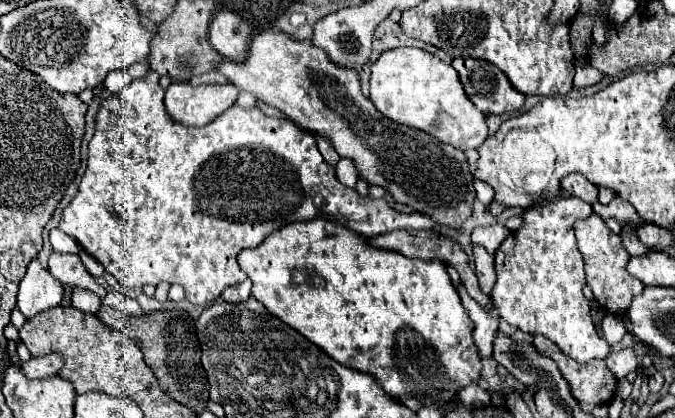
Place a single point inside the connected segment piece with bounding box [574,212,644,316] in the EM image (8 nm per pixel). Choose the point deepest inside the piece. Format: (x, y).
(605, 258)

